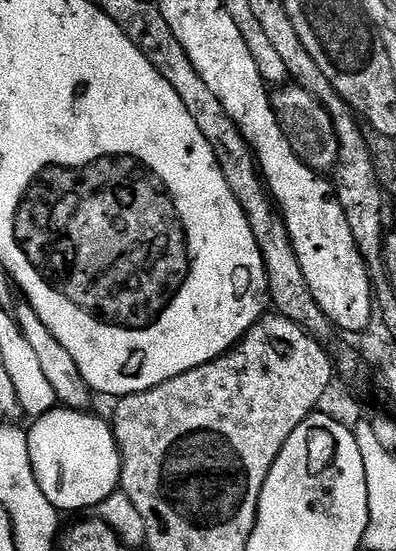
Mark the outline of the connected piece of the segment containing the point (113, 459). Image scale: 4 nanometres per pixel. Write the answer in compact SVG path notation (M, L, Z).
M57 407L46 415L35 418L31 422L32 429L27 430L30 463L36 476L38 487L42 487L42 495L50 499L55 509L95 510L96 506L106 500L118 489L120 483L120 449L116 446L116 434L107 420L95 417L92 411L65 409Z

